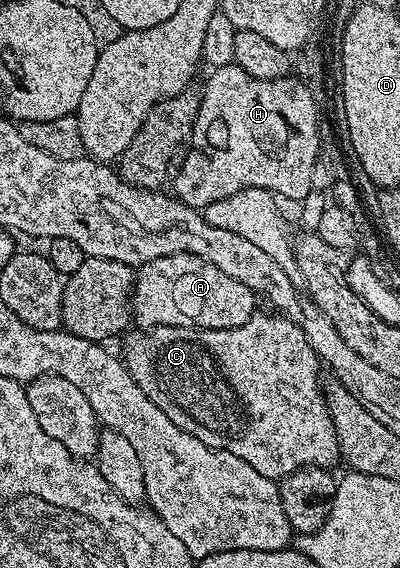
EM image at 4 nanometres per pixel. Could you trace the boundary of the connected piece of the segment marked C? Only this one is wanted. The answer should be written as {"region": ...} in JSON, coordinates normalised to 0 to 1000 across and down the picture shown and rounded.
{"region":[[[638,535],[620,548],[620,555],[600,562],[600,570],[578,579],[473,579],[448,572],[390,572],[383,579],[355,579],[343,585],[315,600],[315,621],[310,620],[315,650],[330,660],[330,667],[340,667],[350,688],[360,688],[360,695],[370,695],[370,702],[380,702],[380,710],[390,710],[390,717],[400,717],[400,724],[410,724],[410,731],[420,731],[420,738],[430,738],[430,745],[450,752],[450,759],[470,759],[470,766],[500,773],[500,780],[520,787],[558,790],[598,808],[610,808],[620,822],[640,822],[640,829],[650,829],[660,843],[688,850],[720,849],[735,838],[753,838],[760,831],[795,831],[833,842],[843,842],[845,833],[868,831],[870,820],[855,798],[838,739],[820,715],[815,678],[810,669],[805,671],[810,641],[795,629],[788,609],[778,606],[773,588],[765,588],[753,560],[738,548],[733,551],[705,537]]]}

